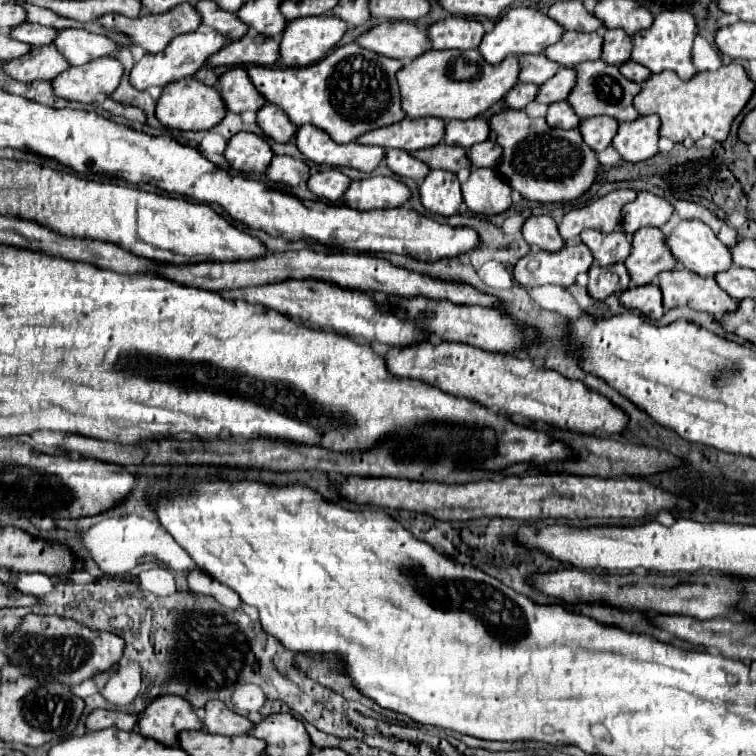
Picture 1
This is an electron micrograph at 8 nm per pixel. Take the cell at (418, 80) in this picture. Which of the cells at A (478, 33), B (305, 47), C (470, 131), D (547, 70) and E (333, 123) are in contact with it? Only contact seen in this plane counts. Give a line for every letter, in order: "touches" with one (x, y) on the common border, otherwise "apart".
A: touches (455, 48)
B: apart
C: touches (462, 119)
D: touches (519, 67)
E: touches (399, 91)

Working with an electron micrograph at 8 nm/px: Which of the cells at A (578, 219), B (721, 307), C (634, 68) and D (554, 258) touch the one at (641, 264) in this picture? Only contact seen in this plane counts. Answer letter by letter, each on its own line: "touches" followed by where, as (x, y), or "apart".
A: apart
B: touches (664, 271)
C: apart
D: apart

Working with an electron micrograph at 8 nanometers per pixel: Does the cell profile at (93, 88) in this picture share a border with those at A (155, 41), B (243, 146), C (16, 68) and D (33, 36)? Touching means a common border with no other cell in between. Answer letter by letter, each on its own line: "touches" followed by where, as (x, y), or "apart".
A: apart
B: apart
C: touches (60, 73)
D: apart

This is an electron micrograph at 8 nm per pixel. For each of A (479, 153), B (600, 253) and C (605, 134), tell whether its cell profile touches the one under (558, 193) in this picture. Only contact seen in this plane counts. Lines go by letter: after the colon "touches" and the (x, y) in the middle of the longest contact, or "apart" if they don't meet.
A: touches (501, 149)
B: apart
C: touches (585, 142)

